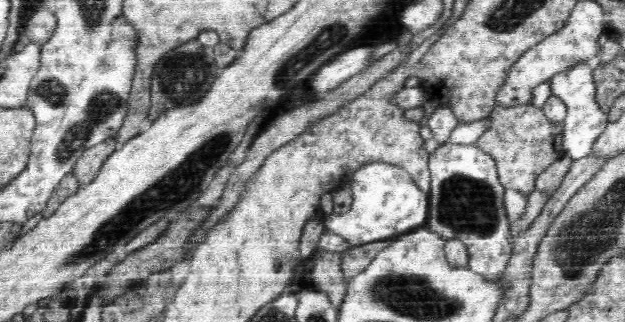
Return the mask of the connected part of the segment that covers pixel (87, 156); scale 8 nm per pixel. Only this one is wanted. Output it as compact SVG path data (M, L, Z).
M110 136L103 143L99 143L82 152L72 171L72 175L74 175L80 187L89 184L94 179L102 164L105 163L105 159L117 148L117 139L115 136Z

